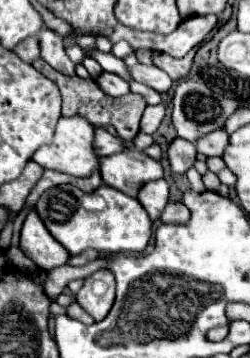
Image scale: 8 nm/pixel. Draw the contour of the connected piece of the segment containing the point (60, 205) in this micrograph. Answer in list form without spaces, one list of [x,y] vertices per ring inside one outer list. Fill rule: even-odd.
[[[54,186],[52,190],[46,190],[34,208],[48,232],[52,232],[52,236],[70,254],[80,254],[88,248],[96,252],[142,252],[152,236],[152,220],[148,218],[142,204],[110,186],[102,186],[96,190],[96,194],[108,202],[108,208],[102,212],[84,210],[80,204],[82,190],[74,186]]]

